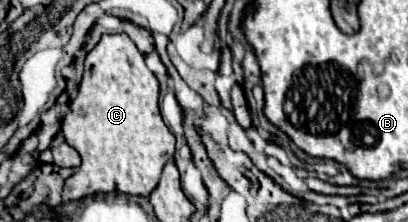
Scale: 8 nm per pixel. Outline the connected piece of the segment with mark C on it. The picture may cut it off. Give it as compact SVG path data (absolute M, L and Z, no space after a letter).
M102 35L98 45L86 55L78 97L70 103L62 131L66 143L82 157L82 165L64 183L64 203L82 199L84 195L112 191L148 197L158 185L164 163L174 155L174 135L164 125L158 111L158 79L146 67L144 55L136 49L128 35Z

